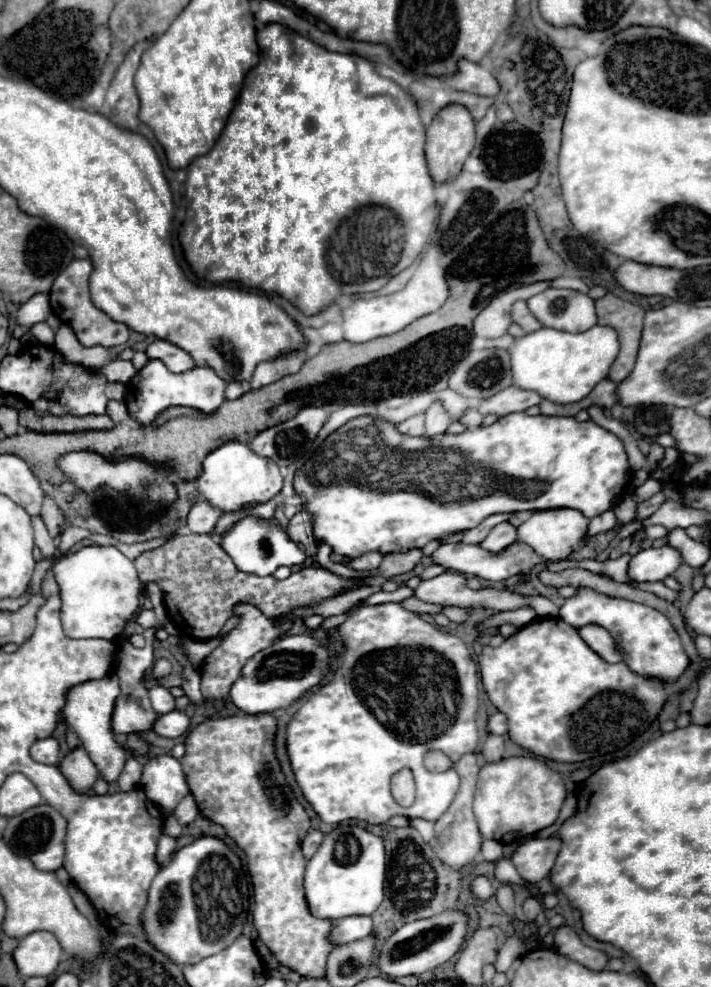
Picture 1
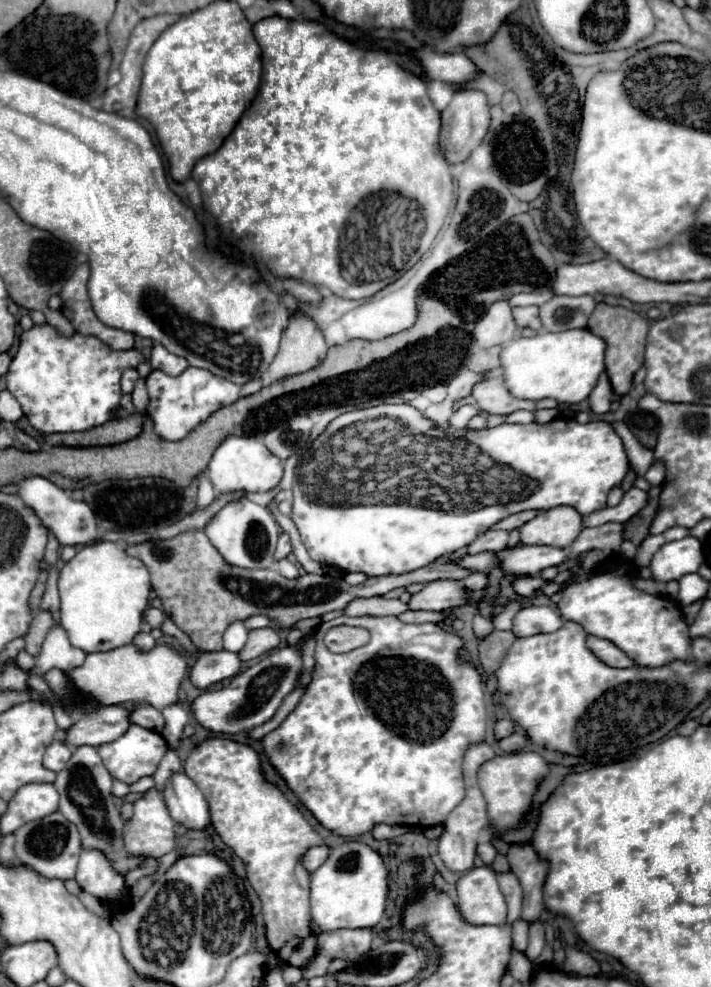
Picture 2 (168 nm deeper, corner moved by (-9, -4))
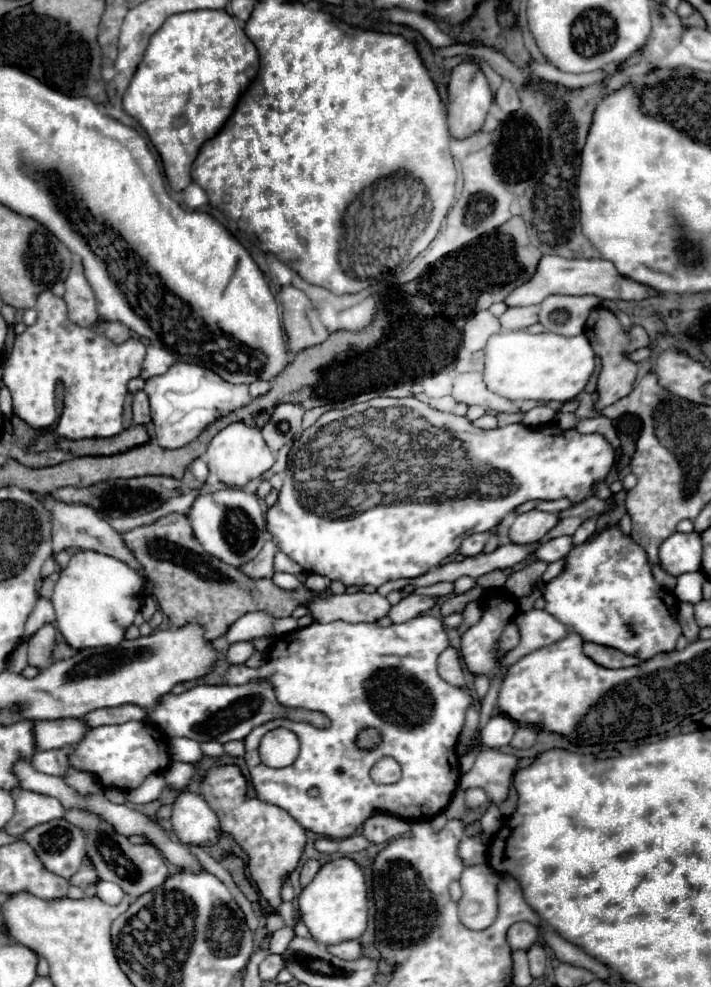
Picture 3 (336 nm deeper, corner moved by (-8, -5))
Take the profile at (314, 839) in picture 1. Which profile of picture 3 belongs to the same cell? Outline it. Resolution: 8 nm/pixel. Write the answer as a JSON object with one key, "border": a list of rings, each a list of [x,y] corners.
{"border":[[[308,859],[304,865],[302,865],[302,873],[300,873],[300,883],[302,885],[308,885],[312,879],[314,879],[314,875],[318,873],[318,869],[320,869],[322,865],[320,865],[320,861],[316,861],[316,859]]]}

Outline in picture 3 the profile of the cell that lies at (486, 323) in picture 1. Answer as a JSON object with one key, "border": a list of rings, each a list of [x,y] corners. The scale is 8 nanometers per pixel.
{"border":[[[480,311],[474,317],[466,321],[464,327],[464,347],[470,351],[478,351],[486,347],[486,341],[494,335],[500,333],[502,325],[498,325],[498,317],[492,315],[490,311]]]}

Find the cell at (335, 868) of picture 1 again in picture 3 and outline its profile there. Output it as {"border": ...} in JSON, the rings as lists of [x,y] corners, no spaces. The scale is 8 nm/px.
{"border":[[[348,857],[328,861],[316,873],[312,883],[304,887],[298,905],[302,923],[310,929],[314,941],[334,945],[346,939],[358,939],[368,925],[368,893],[362,867]]]}

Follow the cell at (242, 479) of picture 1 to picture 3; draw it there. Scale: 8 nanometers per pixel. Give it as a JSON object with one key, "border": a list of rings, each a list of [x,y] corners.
{"border":[[[232,423],[220,433],[216,433],[208,445],[204,459],[208,463],[210,473],[214,473],[228,487],[246,487],[246,483],[262,477],[274,465],[274,453],[264,443],[260,431],[244,423]]]}

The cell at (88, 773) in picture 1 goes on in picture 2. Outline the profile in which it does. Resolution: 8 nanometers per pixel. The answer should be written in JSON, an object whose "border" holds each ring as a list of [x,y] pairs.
{"border":[[[79,746],[73,752],[71,760],[65,764],[65,768],[61,772],[57,772],[57,778],[53,784],[61,796],[59,810],[67,820],[71,820],[77,826],[77,830],[81,834],[83,848],[85,850],[99,850],[101,854],[107,856],[113,870],[117,874],[125,876],[133,868],[143,866],[147,856],[127,854],[127,848],[123,842],[123,820],[119,816],[119,808],[115,806],[115,800],[111,794],[111,782],[113,782],[113,778],[105,770],[105,766],[97,754],[97,748]]]}

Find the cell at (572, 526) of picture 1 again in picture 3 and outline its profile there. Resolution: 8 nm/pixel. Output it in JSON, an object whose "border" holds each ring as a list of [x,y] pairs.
{"border":[[[528,511],[516,517],[514,525],[510,527],[510,539],[516,545],[532,545],[544,539],[554,525],[558,525],[558,513]]]}

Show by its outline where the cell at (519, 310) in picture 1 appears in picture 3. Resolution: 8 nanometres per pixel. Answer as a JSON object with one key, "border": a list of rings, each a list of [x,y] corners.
{"border":[[[538,305],[530,307],[510,307],[504,315],[500,315],[500,323],[504,331],[516,331],[526,329],[538,321]]]}

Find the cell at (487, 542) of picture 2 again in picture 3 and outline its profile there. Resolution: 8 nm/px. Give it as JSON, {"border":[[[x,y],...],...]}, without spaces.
{"border":[[[486,531],[486,533],[474,533],[474,535],[466,537],[466,539],[462,541],[462,545],[460,545],[460,553],[462,553],[464,557],[472,557],[472,555],[482,553],[482,549],[484,549],[484,545],[488,543],[490,537],[492,537],[490,531]]]}

